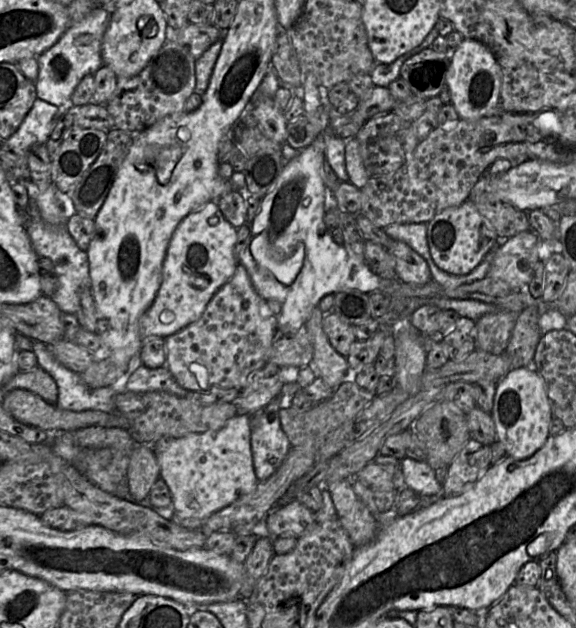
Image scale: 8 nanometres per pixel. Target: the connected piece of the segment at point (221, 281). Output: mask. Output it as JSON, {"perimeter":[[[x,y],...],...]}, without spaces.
{"perimeter":[[[217,201],[203,203],[190,212],[173,231],[163,263],[158,292],[139,322],[141,341],[149,336],[167,338],[196,322],[216,292],[234,275],[237,228],[231,225]]]}

